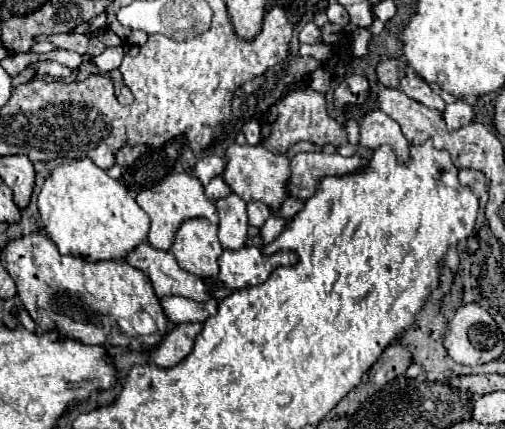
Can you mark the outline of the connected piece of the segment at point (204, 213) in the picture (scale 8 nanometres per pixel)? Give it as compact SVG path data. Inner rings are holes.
M169 174L165 180L161 180L159 184L145 188L137 194L137 204L149 214L151 218L151 228L149 228L149 244L159 248L159 250L169 250L173 244L173 236L177 232L177 228L181 226L183 220L187 218L207 218L213 224L219 222L215 204L211 200L205 198L203 194L203 186L195 176L189 174Z

